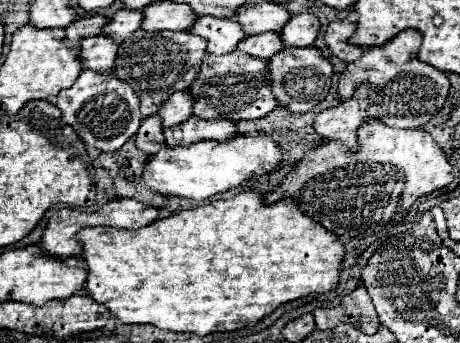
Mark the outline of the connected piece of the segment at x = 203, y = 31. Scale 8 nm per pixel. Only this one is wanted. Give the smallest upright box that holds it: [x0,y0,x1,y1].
[188,17,244,55]

